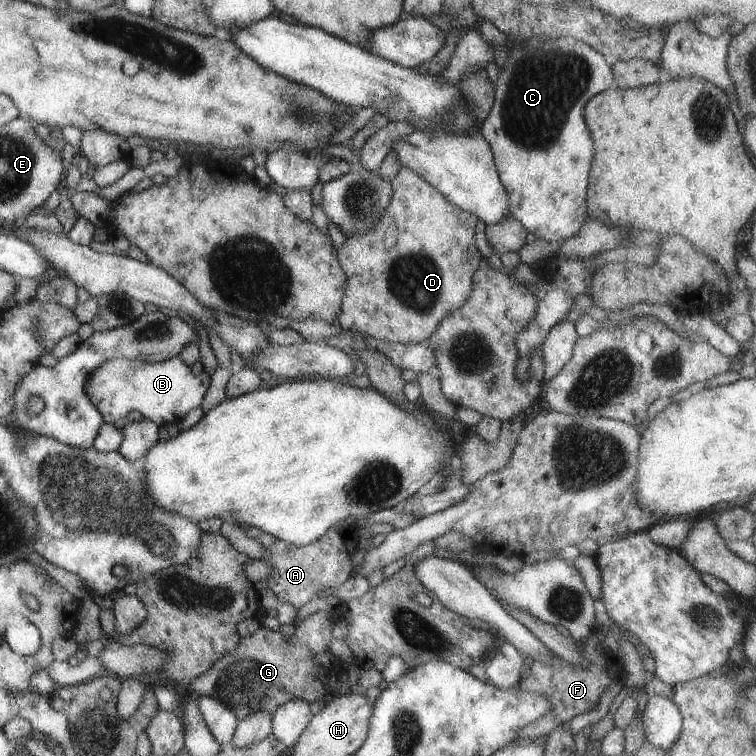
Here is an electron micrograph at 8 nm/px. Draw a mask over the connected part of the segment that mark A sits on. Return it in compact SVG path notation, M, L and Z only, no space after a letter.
M348 516L330 526L317 540L306 545L292 545L274 536L269 536L255 527L244 527L247 538L263 546L263 560L273 568L266 587L275 594L277 602L293 608L295 612L309 600L317 597L317 591L336 587L352 574L350 556L357 549L359 534L358 516Z

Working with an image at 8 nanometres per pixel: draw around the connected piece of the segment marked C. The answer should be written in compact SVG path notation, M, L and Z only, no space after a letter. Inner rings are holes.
M534 36L519 41L513 48L509 48L505 58L503 68L497 71L497 78L493 82L493 102L487 116L483 118L479 125L478 132L481 138L487 142L492 159L497 171L499 182L502 184L507 194L507 204L509 204L509 215L513 217L525 232L532 232L536 238L545 240L545 242L553 243L570 239L585 222L587 214L585 214L585 194L587 190L587 182L589 180L589 168L593 156L593 147L591 136L585 128L585 120L583 120L583 106L591 96L607 90L612 86L613 77L611 67L605 62L605 57L599 54L593 48L589 48L587 44L579 42L574 38L559 37L549 38L545 36Z

